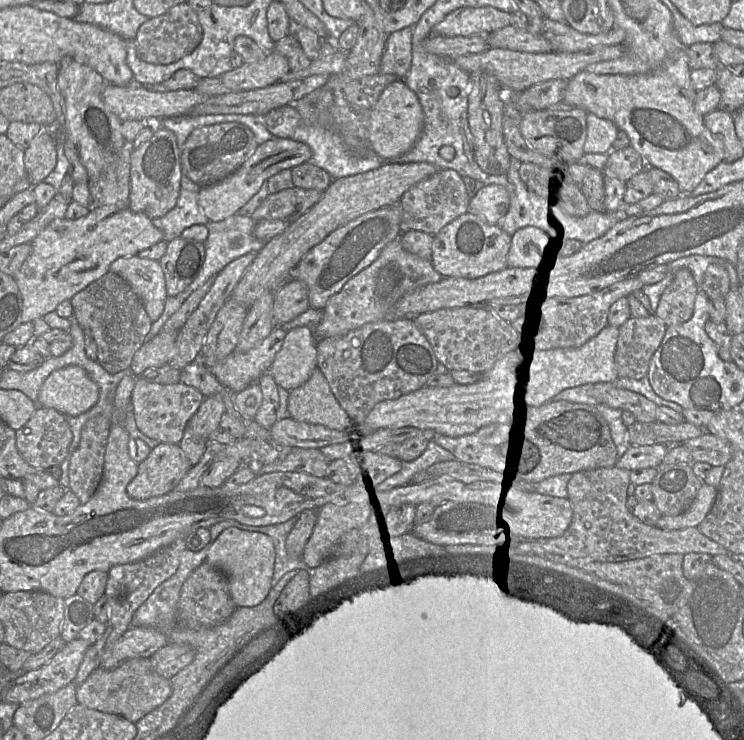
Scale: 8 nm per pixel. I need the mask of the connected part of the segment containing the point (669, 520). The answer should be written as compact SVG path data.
M703 482L690 507L680 515L661 515L656 527L663 530L679 530L697 527L711 510L717 489Z

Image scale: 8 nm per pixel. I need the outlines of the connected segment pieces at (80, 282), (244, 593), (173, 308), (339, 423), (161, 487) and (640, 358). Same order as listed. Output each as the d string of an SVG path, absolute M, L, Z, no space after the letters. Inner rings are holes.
M91 208L88 215L76 220L53 220L30 243L29 257L13 276L23 300L21 322L31 322L56 311L62 301L70 300L105 275L115 260L135 256L163 241L163 237L151 218L129 208Z
M237 527L226 528L210 547L205 562L222 571L236 607L253 607L269 594L274 574L276 551L270 536Z
M235 214L228 217L222 221L208 222L208 238L205 242L205 260L201 271L198 276L193 280L193 282L181 293L175 296L168 296L165 301L164 311L161 316L153 322L149 333L145 337L144 342L152 340L161 331L165 322L182 306L182 304L187 300L187 298L199 289L203 284L205 284L210 278L217 275L224 267L229 263L238 259L248 253L258 251L263 247L265 243L259 241L253 235L253 230L257 222L254 221L250 216L240 216Z
M316 368L310 378L300 387L289 391L289 399L288 399L288 414L290 417L297 421L308 422L311 424L319 424L331 429L340 429L344 427L348 427L353 423L363 423L363 422L354 422L351 416L341 407L337 399L335 398L331 388L328 384L328 381L324 374Z
M159 443L151 449L147 458L138 464L137 474L127 485L126 493L135 500L162 496L173 491L191 467L179 444Z
M655 315L631 318L619 328L615 365L619 378L648 376L651 358L662 343L667 326Z

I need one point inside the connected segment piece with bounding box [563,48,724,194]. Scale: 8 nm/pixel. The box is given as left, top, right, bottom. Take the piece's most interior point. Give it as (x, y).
(656, 110)

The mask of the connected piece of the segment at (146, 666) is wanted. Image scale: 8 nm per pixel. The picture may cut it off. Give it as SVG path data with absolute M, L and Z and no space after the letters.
M150 657L136 658L112 669L97 668L77 686L77 702L87 708L119 715L136 723L164 703L171 695L171 691L170 679L155 671Z

